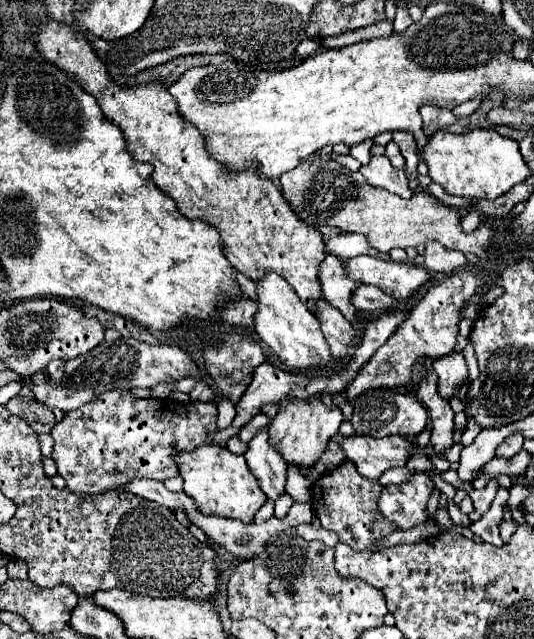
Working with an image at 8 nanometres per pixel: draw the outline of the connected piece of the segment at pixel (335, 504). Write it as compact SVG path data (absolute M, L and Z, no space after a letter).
M344 460L340 466L334 470L322 474L314 486L314 514L322 522L322 528L338 532L338 538L342 544L348 544L352 550L362 552L362 550L376 550L376 544L386 538L390 532L398 530L388 522L378 508L378 498L380 498L382 484L380 482L370 482L368 478L360 476L356 472L356 466L352 466L352 460Z

